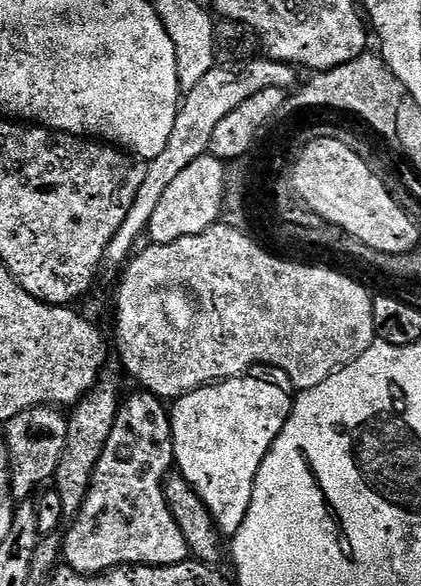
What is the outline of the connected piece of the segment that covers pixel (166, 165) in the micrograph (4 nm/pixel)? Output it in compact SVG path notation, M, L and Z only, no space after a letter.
M258 55L253 60L238 65L218 64L211 71L207 71L207 75L203 75L203 79L195 83L195 87L188 89L179 102L175 127L167 139L167 147L163 147L163 152L155 160L148 162L143 183L135 194L135 203L131 203L131 211L127 211L127 219L123 219L123 227L119 227L115 239L111 239L105 252L104 264L121 267L134 256L138 248L137 240L146 236L151 215L155 215L155 207L159 207L159 199L163 199L167 187L171 187L172 181L186 167L191 167L195 159L209 153L211 134L215 132L215 126L223 118L231 115L231 111L235 111L235 107L240 107L246 99L251 99L251 95L259 91L267 91L267 87L292 90L298 84L297 73L298 70L292 65L282 61L271 61L264 55Z

